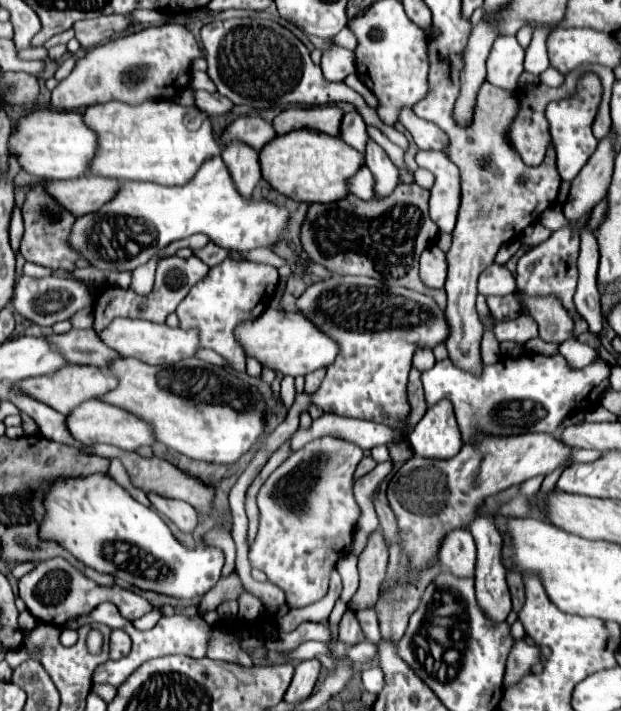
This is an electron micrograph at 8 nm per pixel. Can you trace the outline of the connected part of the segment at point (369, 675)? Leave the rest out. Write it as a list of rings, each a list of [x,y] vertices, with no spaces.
[[[378,665],[360,671],[360,677],[362,677],[362,685],[364,685],[370,693],[374,693],[374,695],[380,693],[380,689],[382,689],[382,685],[384,685],[384,675],[382,675],[382,669],[380,669]]]

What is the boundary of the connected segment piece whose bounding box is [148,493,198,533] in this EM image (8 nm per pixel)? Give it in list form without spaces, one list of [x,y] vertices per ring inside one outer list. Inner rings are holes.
[[[148,495],[154,509],[162,515],[166,515],[182,533],[192,533],[196,529],[196,523],[198,523],[198,513],[192,505],[184,503],[184,501],[178,501],[178,499],[164,499],[164,497],[158,497],[158,495]]]

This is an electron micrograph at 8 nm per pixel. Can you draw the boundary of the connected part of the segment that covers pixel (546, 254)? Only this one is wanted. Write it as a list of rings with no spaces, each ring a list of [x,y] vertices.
[[[586,219],[570,221],[566,227],[554,231],[548,241],[532,247],[526,255],[522,255],[518,259],[518,273],[516,273],[518,289],[524,291],[526,295],[550,295],[552,293],[562,299],[568,313],[574,313],[576,307],[574,307],[572,297],[576,291],[576,281],[578,281],[576,259],[578,259],[578,249],[580,249],[580,229],[582,227],[586,227]]]

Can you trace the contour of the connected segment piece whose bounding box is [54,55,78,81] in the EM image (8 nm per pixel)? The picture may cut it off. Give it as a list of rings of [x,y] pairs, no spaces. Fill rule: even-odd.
[[[71,55],[70,57],[68,57],[59,66],[56,73],[54,73],[54,79],[56,79],[56,81],[62,81],[62,79],[66,78],[74,68],[77,60],[78,58],[75,55]]]

